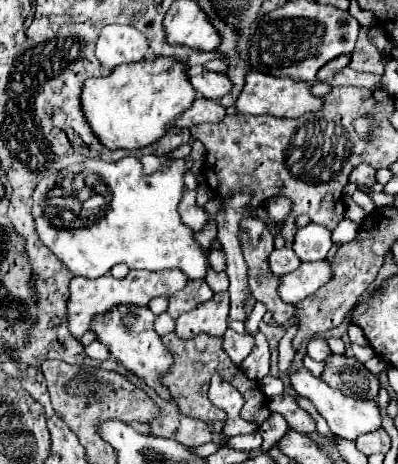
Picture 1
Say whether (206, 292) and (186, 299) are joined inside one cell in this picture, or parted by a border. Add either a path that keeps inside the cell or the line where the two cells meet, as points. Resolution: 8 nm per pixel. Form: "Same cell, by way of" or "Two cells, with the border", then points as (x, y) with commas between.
Same cell, by way of (195, 294)

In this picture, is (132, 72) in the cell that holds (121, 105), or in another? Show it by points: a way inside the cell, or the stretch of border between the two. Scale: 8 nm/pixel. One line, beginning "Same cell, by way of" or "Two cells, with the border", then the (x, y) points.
Same cell, by way of (129, 92)

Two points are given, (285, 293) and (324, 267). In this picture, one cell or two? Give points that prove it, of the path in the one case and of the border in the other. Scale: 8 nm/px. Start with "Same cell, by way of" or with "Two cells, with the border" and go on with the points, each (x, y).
Same cell, by way of (305, 285)

